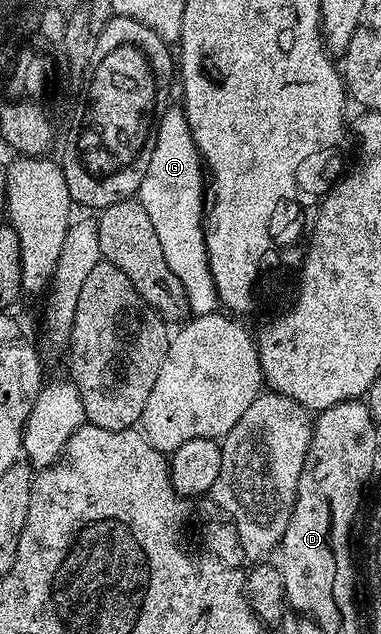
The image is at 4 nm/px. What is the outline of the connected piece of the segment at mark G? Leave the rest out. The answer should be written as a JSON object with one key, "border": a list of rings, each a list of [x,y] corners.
{"border":[[[178,106],[169,107],[162,113],[157,126],[156,145],[152,150],[151,162],[148,162],[148,174],[144,174],[144,182],[140,182],[137,199],[148,210],[148,218],[156,230],[156,238],[160,238],[160,247],[164,250],[164,259],[176,278],[180,278],[180,286],[184,286],[184,294],[188,294],[188,306],[194,316],[203,316],[219,311],[216,282],[212,282],[212,270],[208,266],[208,254],[204,242],[204,197],[208,192],[208,180],[204,175],[202,158],[192,138],[187,124],[185,112]]]}

